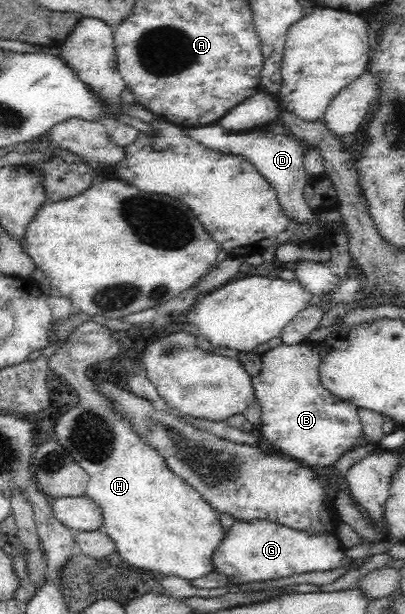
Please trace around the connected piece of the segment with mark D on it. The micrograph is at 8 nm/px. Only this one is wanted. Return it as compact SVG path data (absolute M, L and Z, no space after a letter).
M219 123L202 127L182 128L182 132L206 148L219 150L224 154L234 154L247 158L254 168L274 187L282 211L298 225L314 222L316 213L305 201L308 176L303 165L304 150L301 142L287 134L275 134L271 128L257 128L242 133L228 133Z

